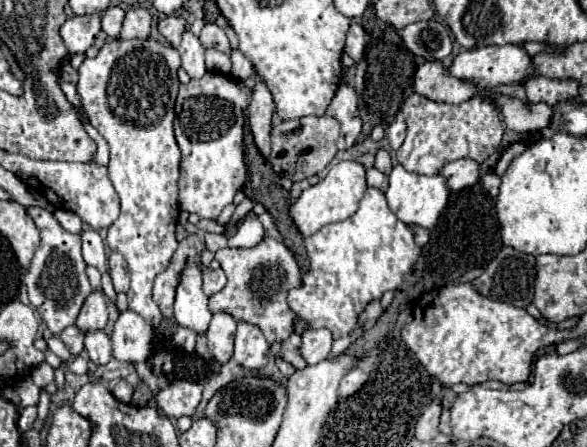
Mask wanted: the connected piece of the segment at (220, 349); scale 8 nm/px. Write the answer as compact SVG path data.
M214 314L210 328L206 332L208 338L208 348L212 356L224 364L232 358L234 352L234 334L236 334L236 320L230 314Z

